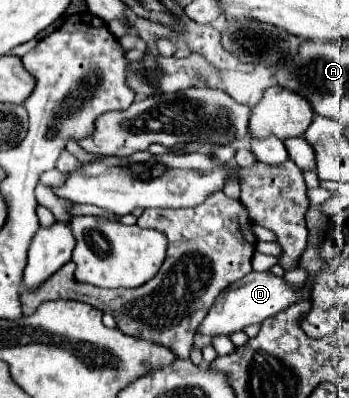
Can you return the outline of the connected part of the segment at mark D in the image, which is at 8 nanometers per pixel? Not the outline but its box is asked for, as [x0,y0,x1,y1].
[197,272,305,338]

